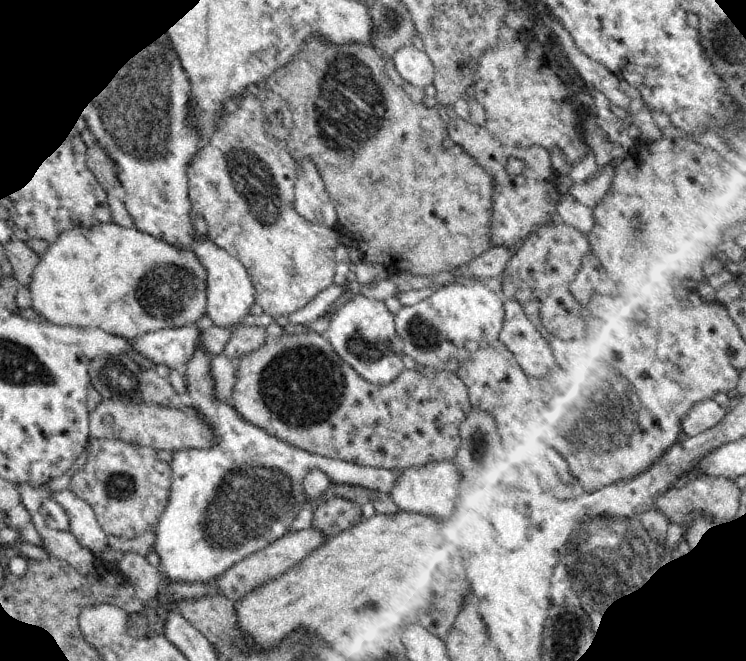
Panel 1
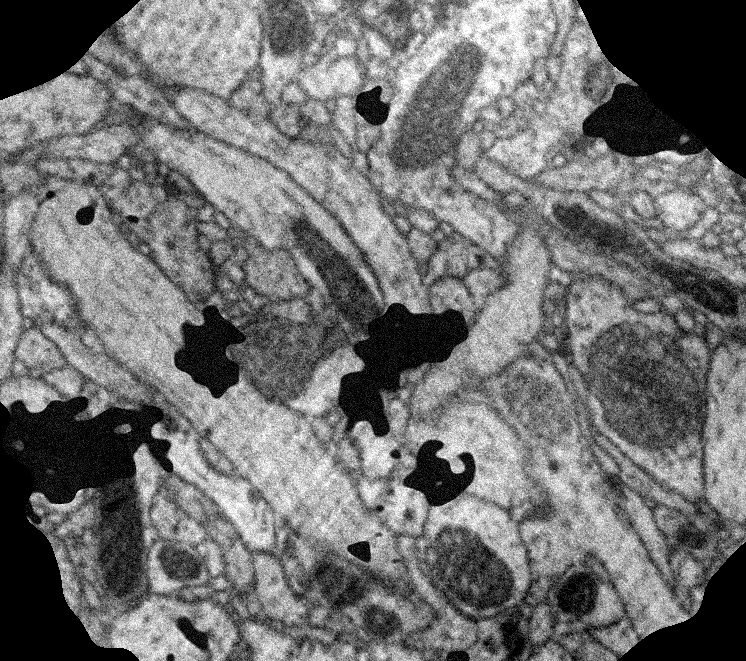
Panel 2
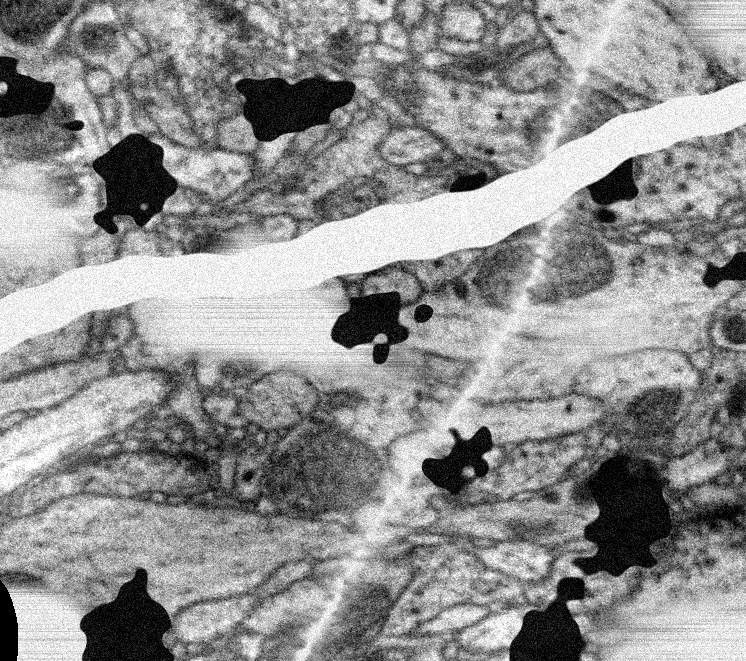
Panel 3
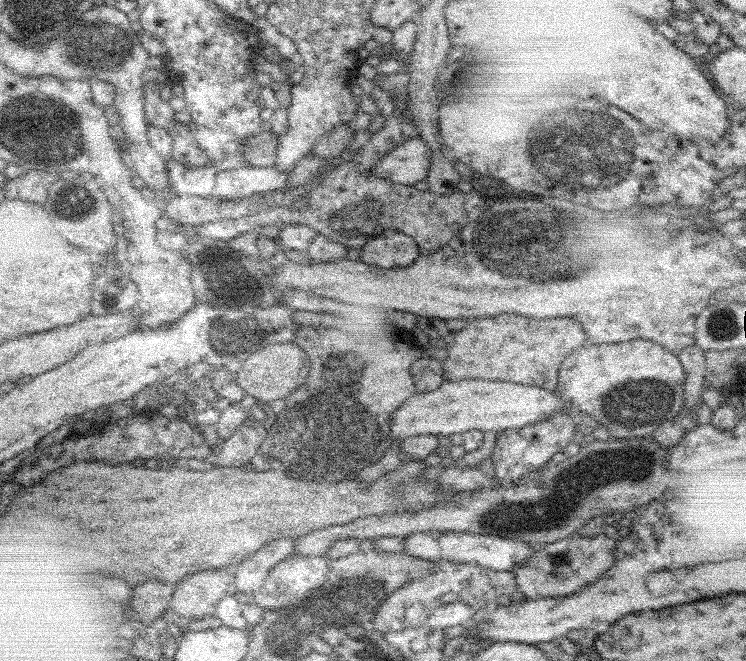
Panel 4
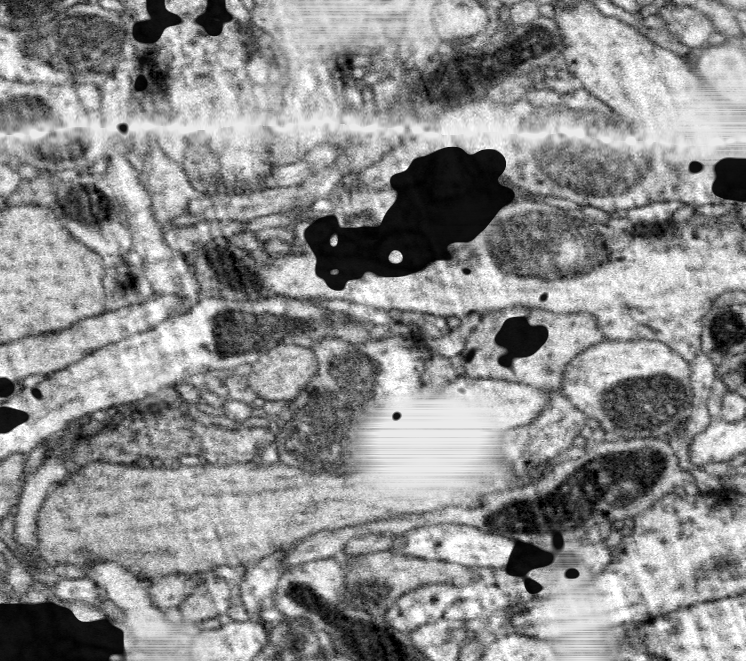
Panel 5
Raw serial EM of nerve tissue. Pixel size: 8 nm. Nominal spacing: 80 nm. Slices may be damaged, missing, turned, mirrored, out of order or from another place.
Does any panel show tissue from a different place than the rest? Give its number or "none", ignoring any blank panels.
1

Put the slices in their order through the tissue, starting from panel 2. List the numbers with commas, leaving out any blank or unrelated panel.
2, 5, 4, 3

